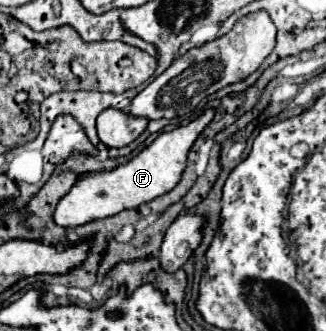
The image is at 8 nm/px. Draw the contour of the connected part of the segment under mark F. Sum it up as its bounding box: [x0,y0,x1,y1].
[52,109,214,227]

